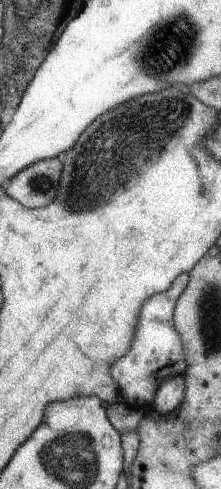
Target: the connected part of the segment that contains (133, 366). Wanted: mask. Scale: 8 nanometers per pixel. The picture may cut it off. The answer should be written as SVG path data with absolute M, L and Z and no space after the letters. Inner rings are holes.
M182 272L166 291L158 292L144 301L130 350L111 367L110 374L120 389L122 402L131 408L148 409L154 402L158 384L170 376L182 375L186 370L185 349L174 328L174 306L188 286L189 278L188 273Z

